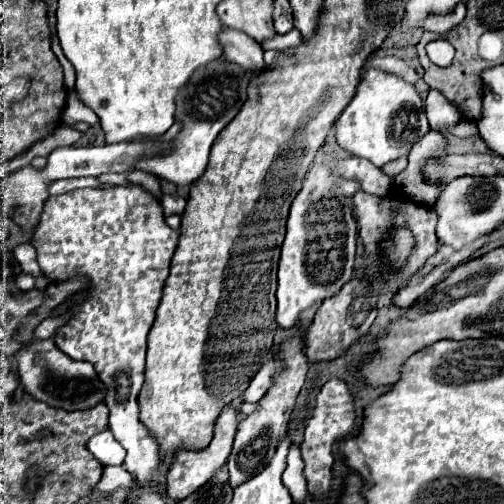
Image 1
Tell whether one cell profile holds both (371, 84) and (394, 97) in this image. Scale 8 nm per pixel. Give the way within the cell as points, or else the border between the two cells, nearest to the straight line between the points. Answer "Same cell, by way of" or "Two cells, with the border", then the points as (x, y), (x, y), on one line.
Same cell, by way of (382, 94)

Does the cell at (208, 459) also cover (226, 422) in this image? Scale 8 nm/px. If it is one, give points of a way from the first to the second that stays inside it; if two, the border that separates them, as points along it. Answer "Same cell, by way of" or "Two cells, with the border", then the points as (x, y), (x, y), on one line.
Same cell, by way of (226, 444)

